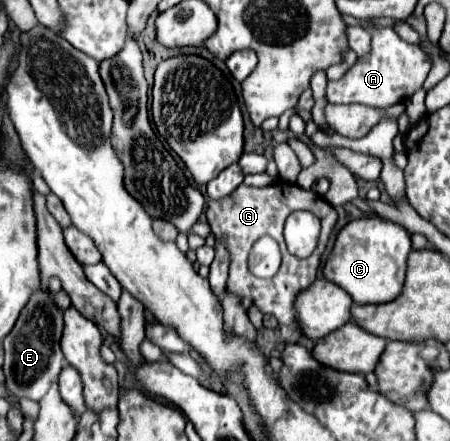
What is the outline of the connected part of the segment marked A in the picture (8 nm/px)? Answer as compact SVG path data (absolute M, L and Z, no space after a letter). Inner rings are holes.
M389 26L373 32L371 56L357 60L341 80L327 84L327 98L331 104L364 104L373 108L389 108L399 102L407 102L425 82L431 60L417 46L401 40L397 32Z

